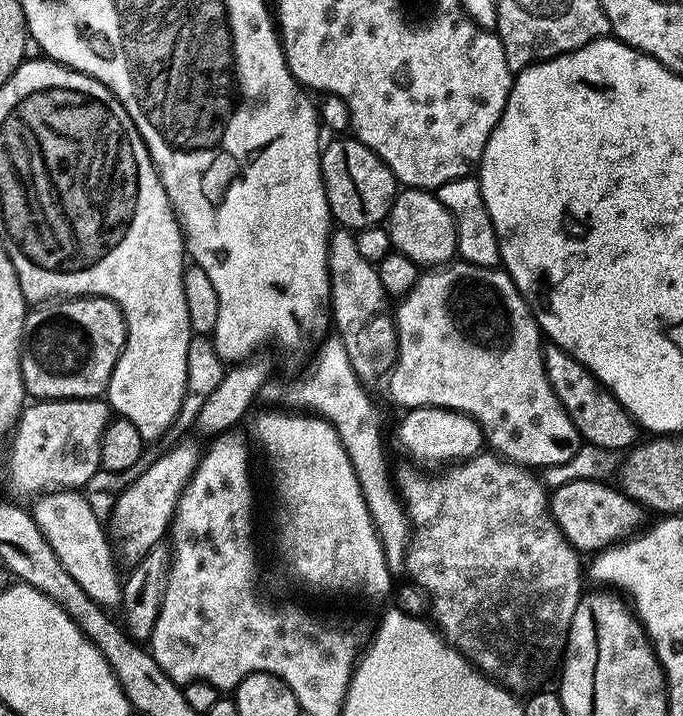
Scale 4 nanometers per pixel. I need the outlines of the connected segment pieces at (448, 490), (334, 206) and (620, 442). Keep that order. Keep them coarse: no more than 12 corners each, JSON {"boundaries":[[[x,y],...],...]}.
{"boundaries":[[[533,471],[396,475],[441,636],[521,690],[567,649],[581,555]],[[355,138],[321,153],[333,219],[381,227],[400,193],[395,174]],[[545,347],[546,378],[584,444],[613,454],[642,432],[586,366]]]}

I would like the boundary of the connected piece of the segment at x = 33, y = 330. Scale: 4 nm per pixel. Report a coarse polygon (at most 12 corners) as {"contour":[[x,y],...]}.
{"contour":[[113,300],[37,304],[24,391],[103,397],[127,346]]}

